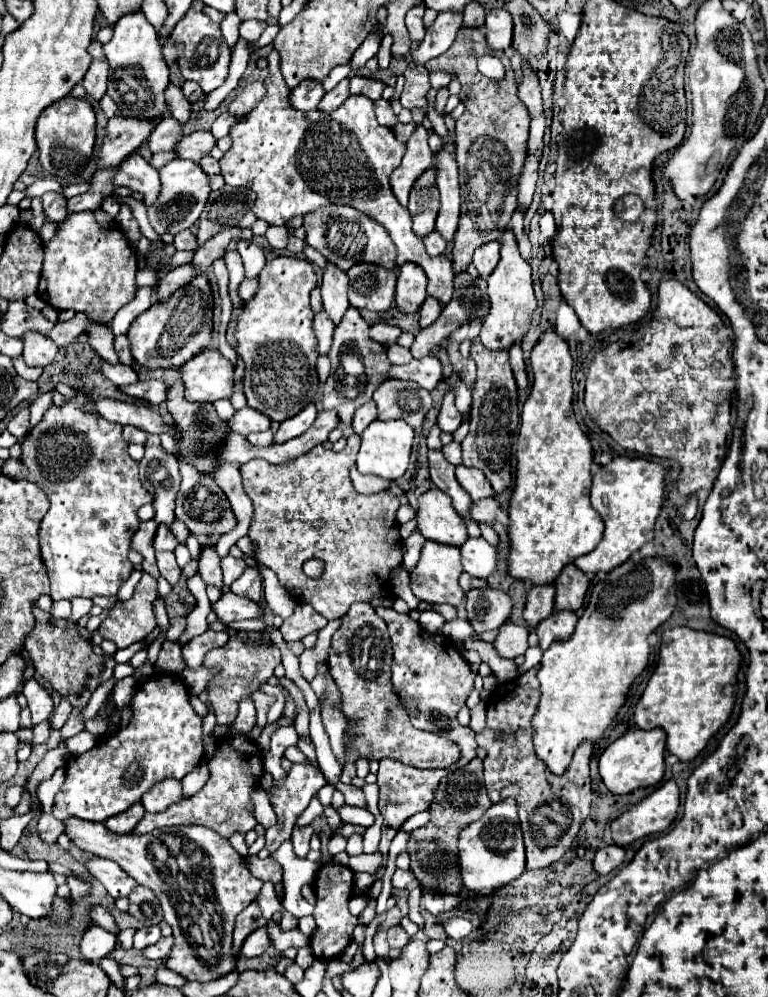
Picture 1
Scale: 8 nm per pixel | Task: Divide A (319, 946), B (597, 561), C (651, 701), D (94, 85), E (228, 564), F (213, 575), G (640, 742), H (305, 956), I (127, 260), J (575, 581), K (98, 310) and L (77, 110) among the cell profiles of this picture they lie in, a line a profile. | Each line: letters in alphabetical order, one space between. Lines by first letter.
A
B
C
D
E
F
G
H
I K
J
L

